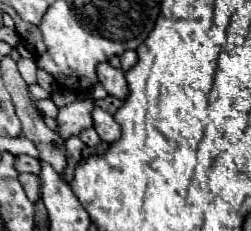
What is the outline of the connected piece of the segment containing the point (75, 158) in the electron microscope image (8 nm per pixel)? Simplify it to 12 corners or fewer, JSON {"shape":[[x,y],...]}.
{"shape":[[78,137],[66,139],[68,167],[62,175],[68,183],[72,181],[74,167],[82,159],[84,143]]}

